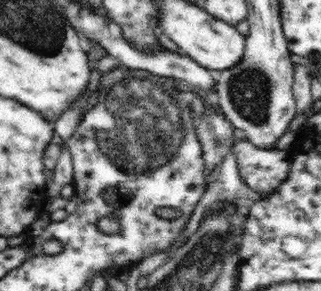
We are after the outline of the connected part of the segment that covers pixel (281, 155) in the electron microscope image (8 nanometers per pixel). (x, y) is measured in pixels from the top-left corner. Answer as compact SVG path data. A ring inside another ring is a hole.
M237 139L231 150L236 155L243 182L260 194L272 194L286 180L290 172L290 152L279 149L261 149L248 140Z

